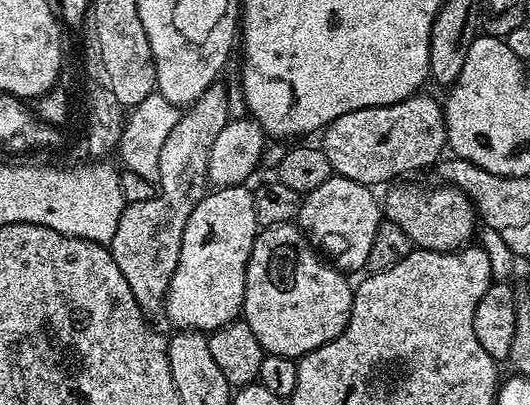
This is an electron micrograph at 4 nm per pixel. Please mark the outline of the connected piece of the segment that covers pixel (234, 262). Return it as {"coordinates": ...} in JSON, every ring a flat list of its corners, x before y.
{"coordinates":[[249,185,211,189,199,200,196,208,192,208,192,216,188,216,188,224,184,224,180,260,168,284,164,307,164,314,175,322,178,330,213,332,224,324,235,321,242,314,242,301,246,291,246,269,259,233,254,192]]}

